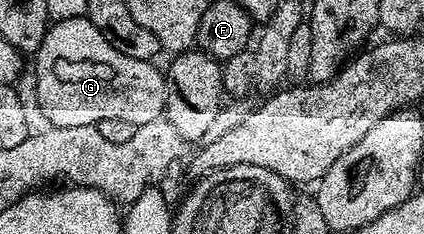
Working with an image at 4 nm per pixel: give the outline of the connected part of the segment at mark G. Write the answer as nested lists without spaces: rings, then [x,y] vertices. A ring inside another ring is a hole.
[[[86,16],[70,17],[43,37],[35,57],[35,97],[48,126],[85,127],[105,119],[121,119],[137,127],[151,125],[164,116],[167,79],[158,64],[129,59],[93,27]]]

